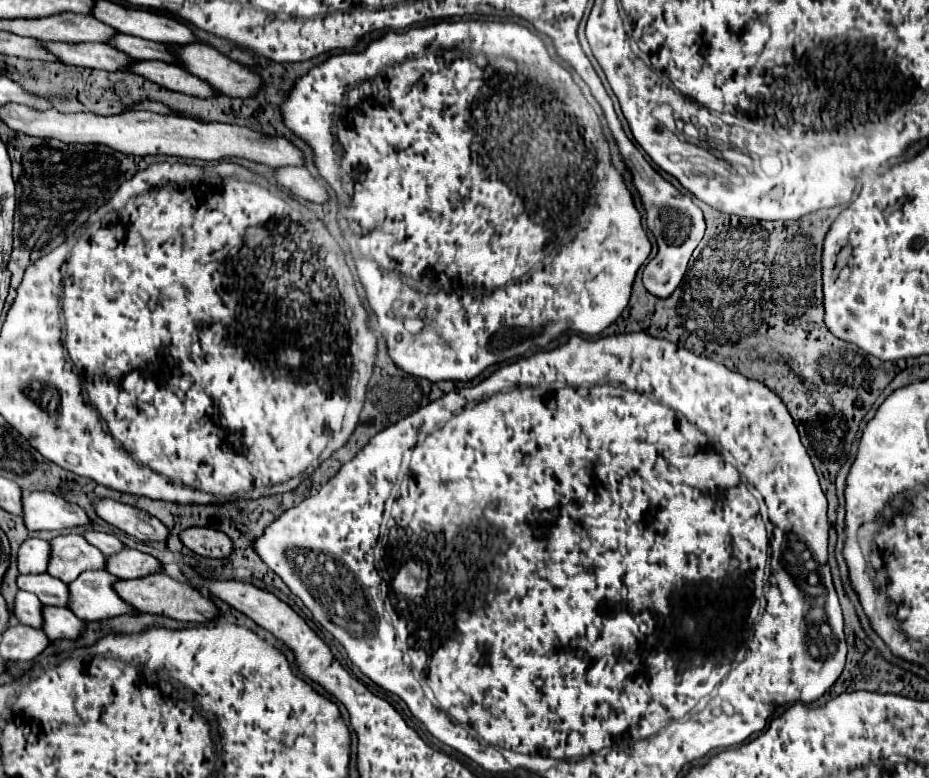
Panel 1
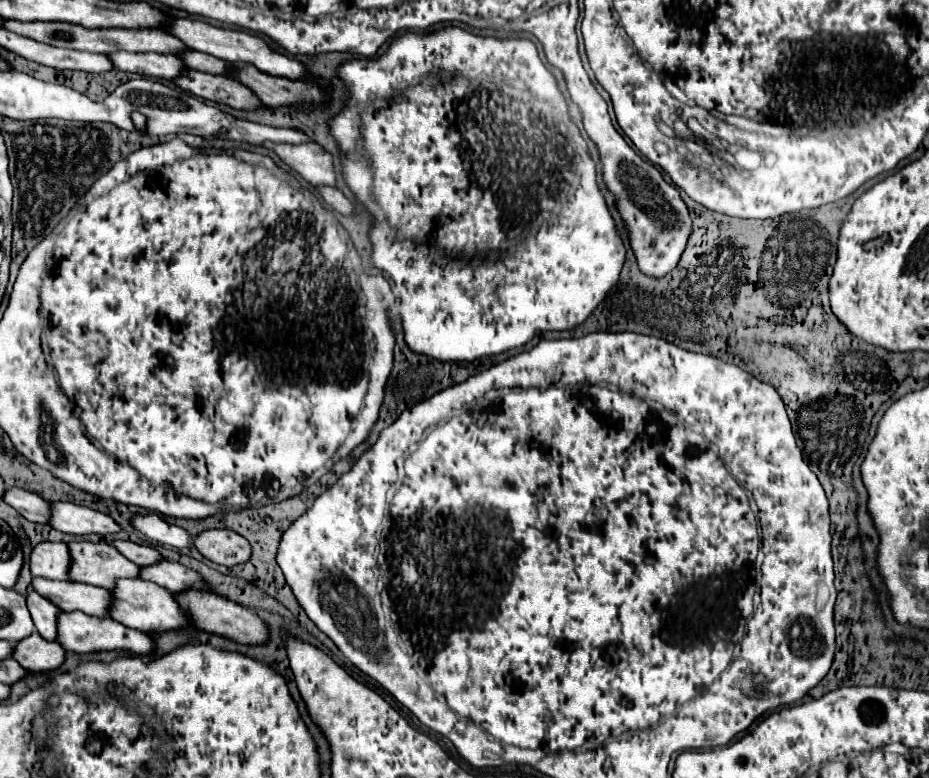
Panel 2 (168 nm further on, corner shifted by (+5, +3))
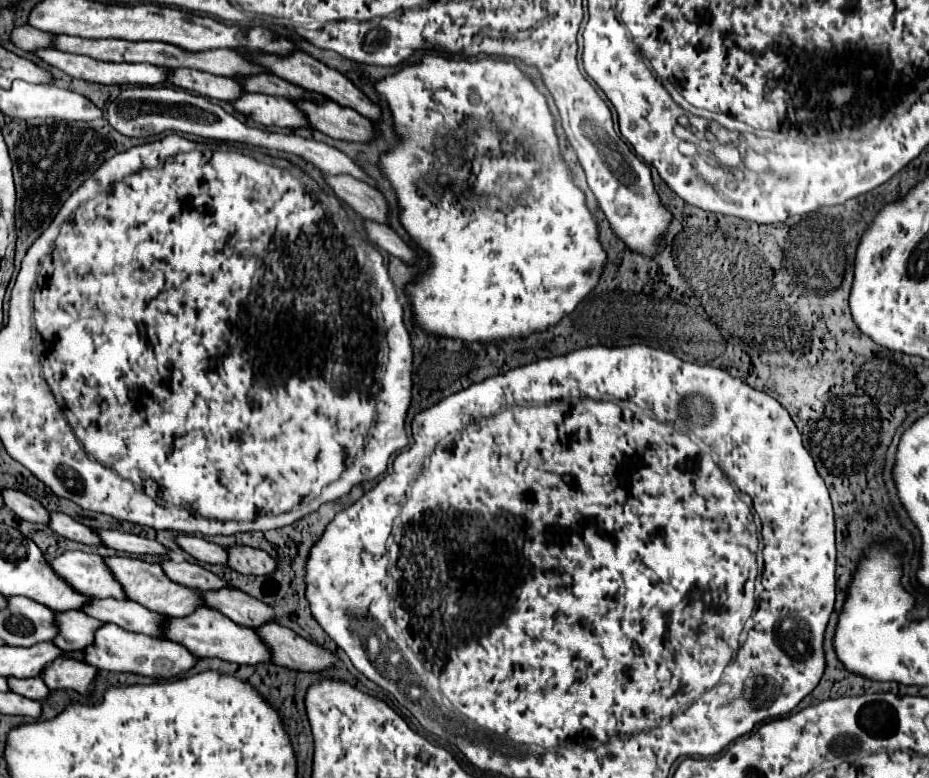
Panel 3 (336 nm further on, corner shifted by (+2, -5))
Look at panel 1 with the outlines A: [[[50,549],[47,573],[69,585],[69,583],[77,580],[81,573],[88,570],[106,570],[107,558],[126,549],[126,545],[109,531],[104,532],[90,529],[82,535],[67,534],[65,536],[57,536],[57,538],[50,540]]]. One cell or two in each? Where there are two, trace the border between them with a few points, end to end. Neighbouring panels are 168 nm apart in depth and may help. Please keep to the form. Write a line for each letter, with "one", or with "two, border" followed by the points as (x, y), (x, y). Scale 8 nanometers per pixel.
A: two, border (81, 535), (95, 546), (108, 556)

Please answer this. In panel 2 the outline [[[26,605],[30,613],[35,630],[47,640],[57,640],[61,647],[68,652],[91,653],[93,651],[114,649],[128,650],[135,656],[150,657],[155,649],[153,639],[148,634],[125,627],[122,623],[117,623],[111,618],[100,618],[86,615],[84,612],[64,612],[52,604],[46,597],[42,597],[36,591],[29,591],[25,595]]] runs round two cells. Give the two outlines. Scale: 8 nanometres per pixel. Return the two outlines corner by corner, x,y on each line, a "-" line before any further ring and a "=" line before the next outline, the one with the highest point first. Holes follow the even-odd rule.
34,590
29,591
25,598
37,633
44,639
56,640
57,616
61,610
=
77,610
74,612
61,611
57,616
56,626
56,640
68,652
82,654
121,649
128,650
135,656
148,658
155,649
153,639
148,634
137,629
131,629
131,627
125,627
122,623
114,621
114,619
94,617

